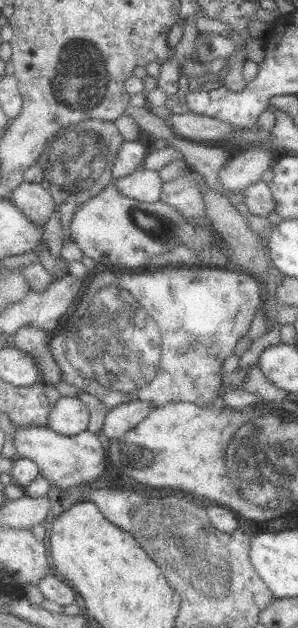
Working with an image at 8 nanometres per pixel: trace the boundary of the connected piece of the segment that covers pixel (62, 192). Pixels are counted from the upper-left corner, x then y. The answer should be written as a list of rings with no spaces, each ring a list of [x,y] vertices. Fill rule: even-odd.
[[[91,119],[64,128],[40,153],[36,163],[44,169],[42,178],[49,183],[47,190],[59,209],[64,239],[69,240],[67,226],[77,206],[96,196],[110,184],[113,179],[110,172],[112,163],[122,143],[124,139],[112,121]]]

